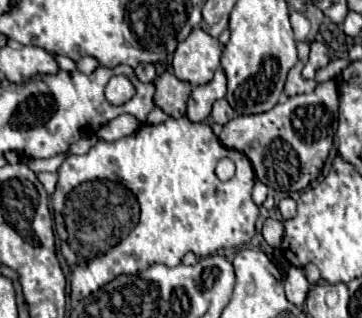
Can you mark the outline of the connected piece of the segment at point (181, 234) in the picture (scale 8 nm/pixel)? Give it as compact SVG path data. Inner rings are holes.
M185 115L161 125L143 125L131 137L99 141L85 155L69 155L59 167L53 209L61 252L73 271L71 300L80 301L97 292L117 275L134 275L155 263L175 267L182 263L187 251L203 258L219 249L231 249L251 241L259 217L259 207L251 201L253 185L255 173L249 159L241 151L227 149L207 123L193 123ZM101 155L105 155L105 179L117 179L136 195L141 219L127 238L109 251L95 255L85 265L79 265L75 251L67 243L61 211L65 207L65 191L73 191L73 187L89 183L89 179L101 179ZM223 157L233 159L237 165L237 173L229 181L219 181L215 175L215 165Z

